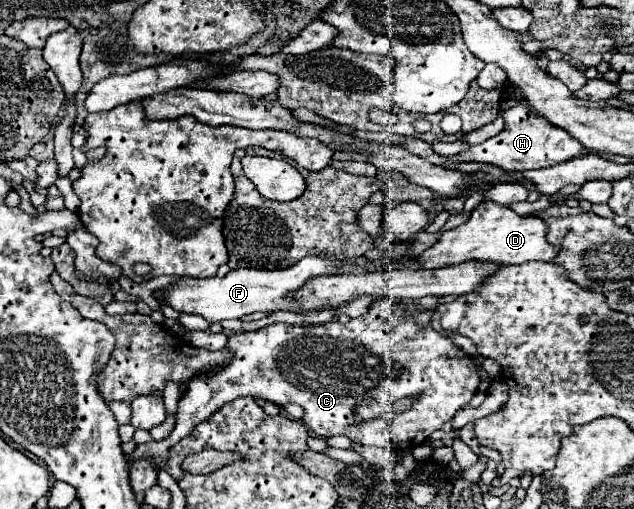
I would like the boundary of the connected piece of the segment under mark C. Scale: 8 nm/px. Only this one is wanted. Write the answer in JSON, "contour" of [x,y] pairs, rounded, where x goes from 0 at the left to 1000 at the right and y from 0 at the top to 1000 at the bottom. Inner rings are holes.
{"contour":[[[609,585],[590,589],[577,617],[555,625],[546,637],[533,637],[530,629],[502,640],[426,637],[404,652],[369,656],[360,668],[360,684],[369,692],[369,703],[360,719],[303,743],[297,770],[281,790],[281,825],[271,853],[256,868],[218,876],[208,892],[208,904],[233,896],[243,904],[246,923],[252,923],[265,900],[268,876],[297,857],[309,833],[315,833],[338,806],[353,798],[353,790],[372,786],[379,778],[420,782],[438,798],[457,790],[476,798],[479,833],[505,861],[543,853],[574,876],[615,880],[618,872],[621,884],[640,884],[650,876],[662,876],[685,845],[694,845],[707,825],[713,825],[713,817],[732,794],[741,790],[751,762],[757,758],[757,739],[741,699],[729,695],[726,684],[719,684],[707,660],[697,660],[681,640],[659,640],[656,625],[647,621],[640,605],[628,597],[621,601],[621,593]],[[694,684],[713,684],[713,692],[703,688],[703,699],[697,703]]]}

